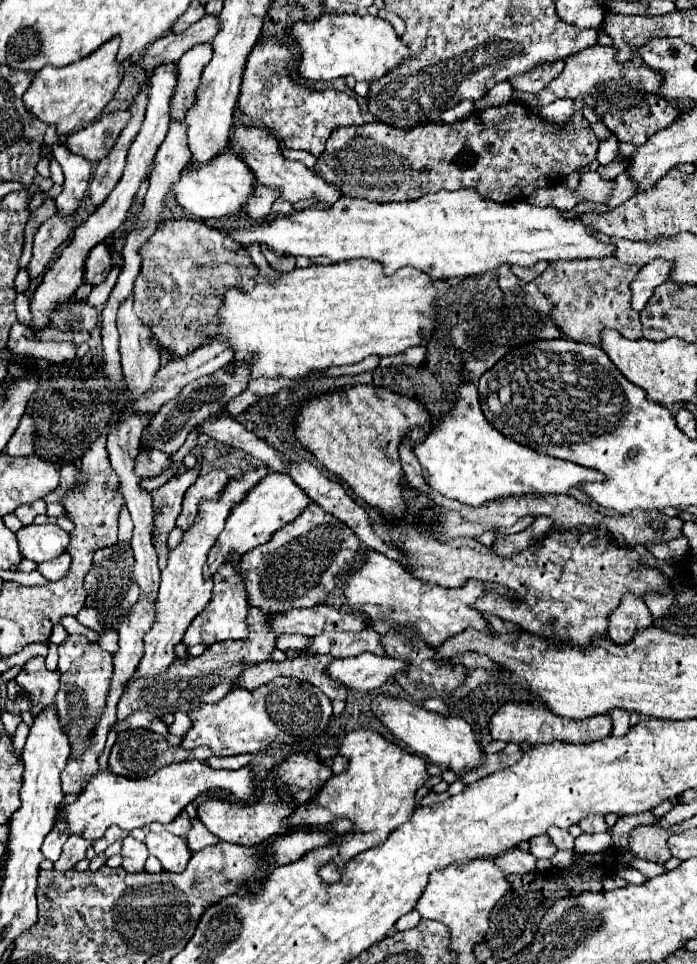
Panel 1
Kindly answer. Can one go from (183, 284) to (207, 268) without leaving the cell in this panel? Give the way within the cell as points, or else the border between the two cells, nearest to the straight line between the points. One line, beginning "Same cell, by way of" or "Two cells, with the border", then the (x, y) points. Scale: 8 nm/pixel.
Same cell, by way of (193, 275)

